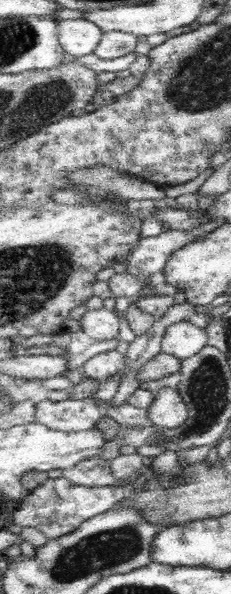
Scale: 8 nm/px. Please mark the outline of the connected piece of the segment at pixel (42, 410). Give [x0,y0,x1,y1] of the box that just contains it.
[37,399,102,430]

